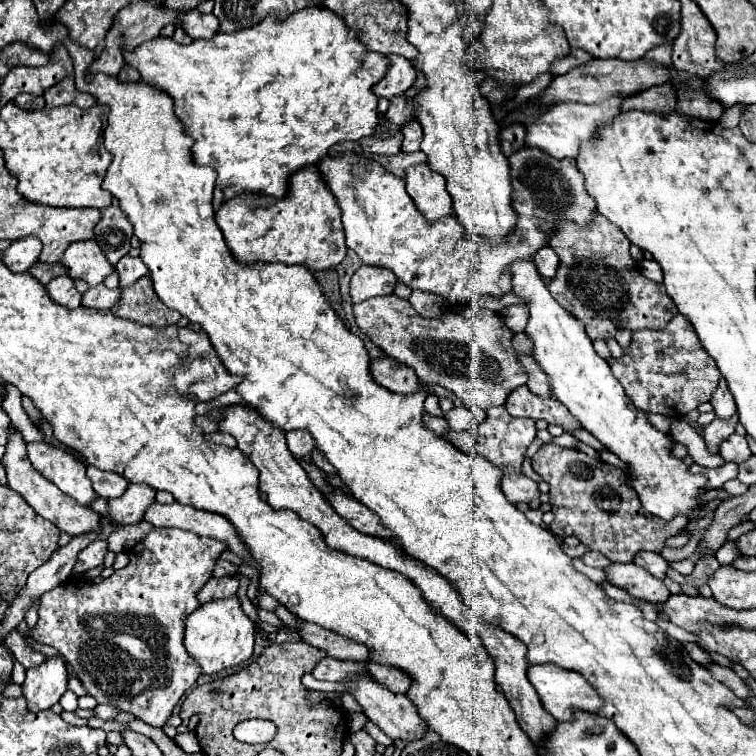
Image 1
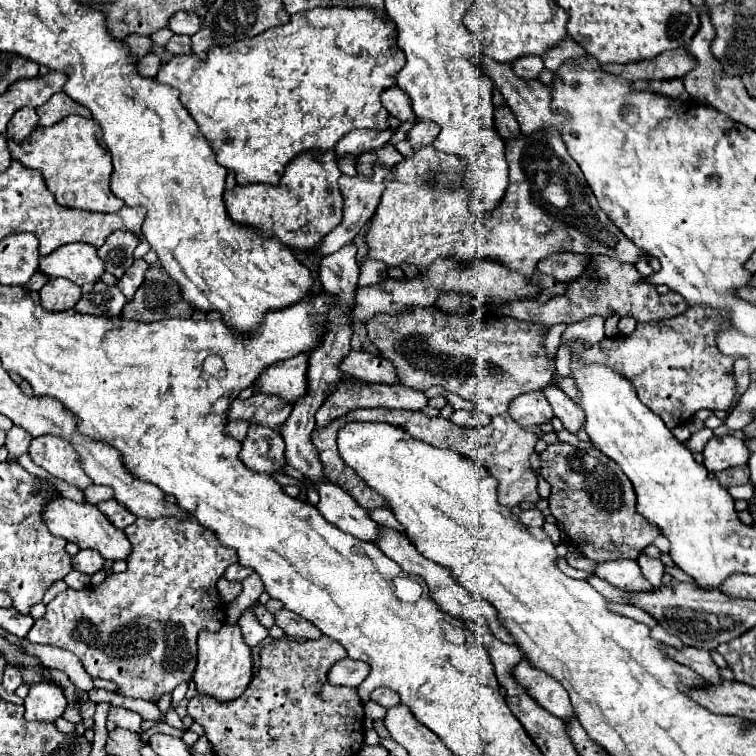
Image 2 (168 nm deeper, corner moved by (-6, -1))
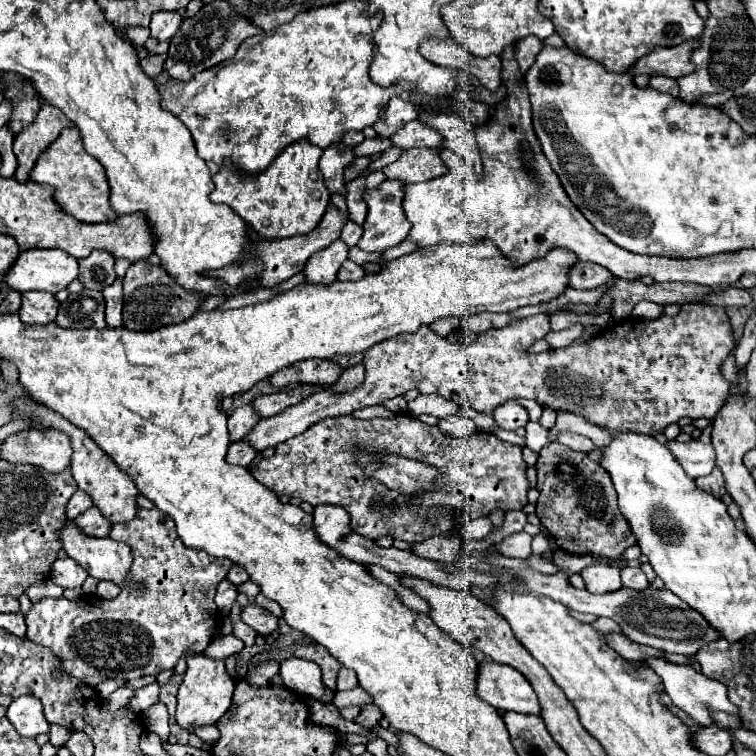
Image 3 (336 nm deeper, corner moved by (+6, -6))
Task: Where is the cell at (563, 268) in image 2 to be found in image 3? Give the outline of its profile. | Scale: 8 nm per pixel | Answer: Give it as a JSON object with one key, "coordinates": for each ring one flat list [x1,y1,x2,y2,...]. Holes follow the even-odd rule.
{"coordinates":[[576,261,568,271,568,285,574,289,594,289,610,279,610,271,590,263,590,261]]}

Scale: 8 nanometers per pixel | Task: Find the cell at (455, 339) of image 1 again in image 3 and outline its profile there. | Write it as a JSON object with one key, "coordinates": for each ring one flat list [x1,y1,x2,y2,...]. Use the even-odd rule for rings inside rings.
{"coordinates":[[688,303,680,307,680,313,676,317,662,315,652,321,628,319,624,323,608,327,588,343,572,343,568,347,548,353,528,353,528,347,532,347,534,341,542,339,550,331,548,319,550,317,546,313,516,319,516,323,510,323,508,327,482,331,476,341,468,345,450,343,446,337,436,335,430,327,420,327,420,331,416,333,404,333,396,335,396,339,376,343,376,347,364,351,366,379,358,391,348,391,344,395,318,391,300,401,298,405,284,409,280,415,258,421,246,441,252,441,256,451,264,451,268,447,276,447,278,443,290,437,304,433,310,425,318,423,324,417,348,415,368,405,380,405,384,399,404,395,410,389,416,389,420,393,442,395,444,399,450,399,456,405,470,405,480,413,492,413,508,399,534,399,540,405,550,405,558,411,574,411,586,421,602,427,632,427,634,431,642,431,648,435,662,433,668,425,678,423,682,417,714,419,728,395,730,385,722,375,722,363,734,349,734,337,728,315,720,305]]}

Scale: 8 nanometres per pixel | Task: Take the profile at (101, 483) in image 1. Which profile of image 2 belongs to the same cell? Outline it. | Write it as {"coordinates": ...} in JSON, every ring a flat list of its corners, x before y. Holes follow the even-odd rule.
{"coordinates":[[92,484,84,492,84,500,88,504,98,504,98,502,104,502,104,500,110,500,110,498,114,498,114,492,108,486,96,486,96,484]]}

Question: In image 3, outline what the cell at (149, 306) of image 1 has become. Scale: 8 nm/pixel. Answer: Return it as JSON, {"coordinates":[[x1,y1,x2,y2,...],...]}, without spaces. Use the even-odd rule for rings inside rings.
{"coordinates":[[136,261,124,275,124,327,132,331,152,331,170,323,182,323,200,307,202,295,204,293,182,291,182,287,158,265]]}

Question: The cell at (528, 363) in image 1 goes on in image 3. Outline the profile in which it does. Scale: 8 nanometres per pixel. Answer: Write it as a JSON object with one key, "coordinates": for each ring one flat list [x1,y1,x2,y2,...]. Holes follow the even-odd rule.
{"coordinates":[[562,431,556,435,556,441,574,449,574,451,584,451,584,453,590,453,594,449,592,441,584,435,578,435,578,433,572,433,572,431]]}

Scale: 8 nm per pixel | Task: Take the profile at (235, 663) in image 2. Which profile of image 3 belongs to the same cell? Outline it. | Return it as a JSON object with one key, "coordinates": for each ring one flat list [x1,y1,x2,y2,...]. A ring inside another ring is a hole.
{"coordinates":[[188,655,186,663,188,669,178,689,176,721,190,731,192,725,214,725,228,711,234,693,234,679,228,675,228,669,222,659,208,659,206,655]]}

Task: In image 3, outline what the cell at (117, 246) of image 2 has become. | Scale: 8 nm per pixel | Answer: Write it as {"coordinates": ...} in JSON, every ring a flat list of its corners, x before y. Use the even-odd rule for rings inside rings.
{"coordinates":[[104,249,92,251,88,257,80,259,78,263,80,263,78,279,88,289,102,291,104,287,108,287,116,279,116,273,114,273,114,255,104,251]]}

